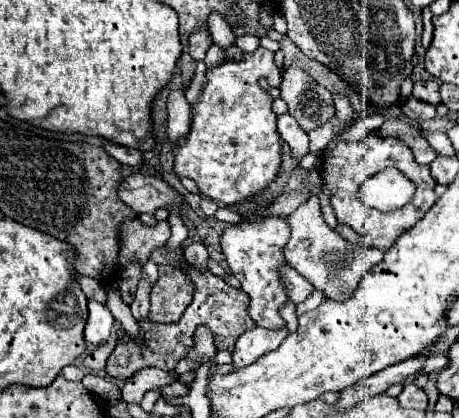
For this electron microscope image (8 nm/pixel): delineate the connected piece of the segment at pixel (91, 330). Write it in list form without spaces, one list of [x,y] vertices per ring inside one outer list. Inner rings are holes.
[[[88,299],[88,323],[84,329],[84,339],[88,343],[100,345],[110,337],[112,323],[114,323],[114,317],[110,309],[96,299]]]

